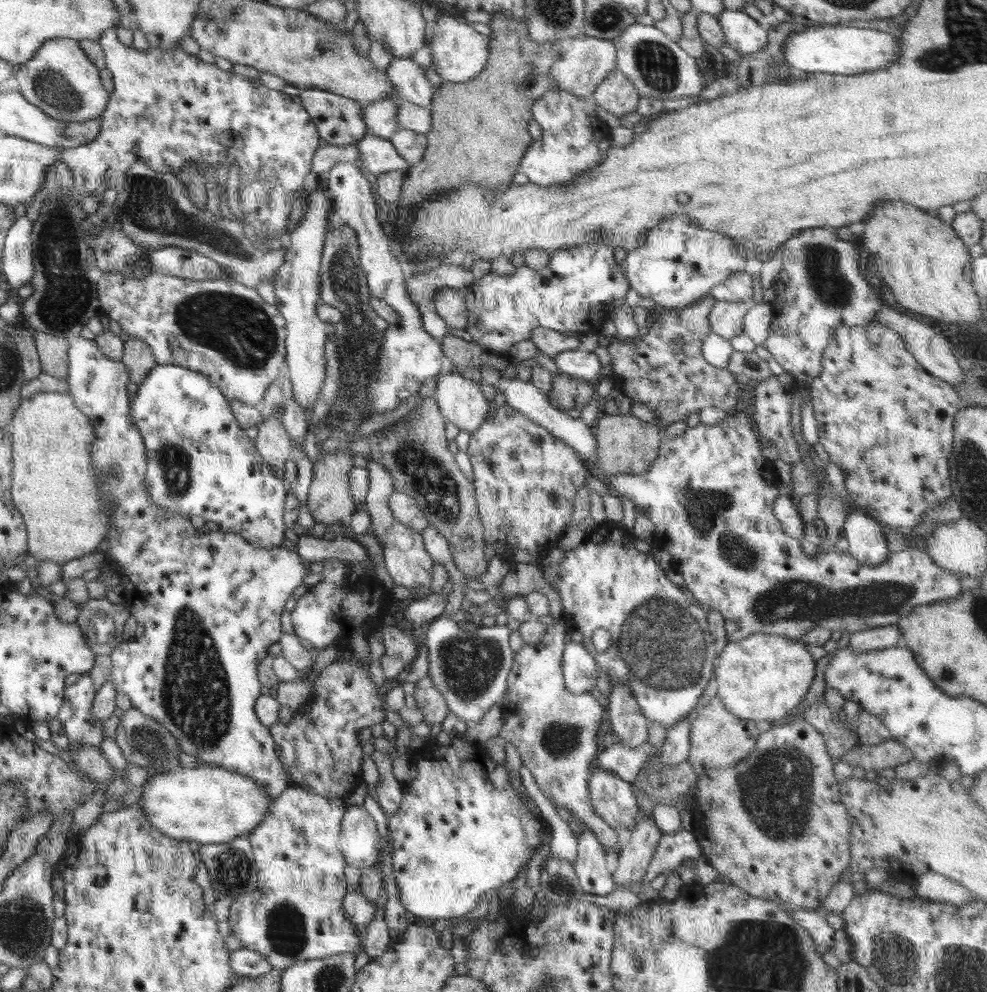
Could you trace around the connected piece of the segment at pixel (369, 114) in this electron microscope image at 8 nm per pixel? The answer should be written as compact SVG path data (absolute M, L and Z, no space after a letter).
M389 96L384 100L370 102L368 108L363 108L362 120L368 132L389 139L399 128L397 110L401 100Z

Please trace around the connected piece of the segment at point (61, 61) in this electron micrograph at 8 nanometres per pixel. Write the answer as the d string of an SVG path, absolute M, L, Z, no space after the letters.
M59 38L47 41L27 63L17 66L14 77L19 91L30 104L59 121L80 122L98 117L109 103L98 70L86 56L79 40Z

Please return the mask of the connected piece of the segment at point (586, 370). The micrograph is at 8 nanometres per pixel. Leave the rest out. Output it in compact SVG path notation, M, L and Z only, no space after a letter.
M576 348L560 352L553 360L559 374L586 379L589 382L596 382L601 377L602 365L593 351Z

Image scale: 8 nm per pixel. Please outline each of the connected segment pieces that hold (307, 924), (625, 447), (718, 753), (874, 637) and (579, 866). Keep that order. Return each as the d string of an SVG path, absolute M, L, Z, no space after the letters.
M291 785L284 792L280 793L271 802L271 810L265 814L264 820L260 821L260 824L256 825L255 830L252 829L247 837L249 838L251 849L253 852L253 857L257 866L257 887L252 891L234 900L234 903L230 906L230 916L228 919L228 924L232 929L231 935L239 938L242 941L242 947L248 948L250 950L255 950L259 952L262 956L265 956L265 960L271 964L273 969L278 969L280 971L286 970L288 966L296 964L296 962L302 962L304 960L312 959L324 959L327 956L339 955L344 953L362 953L364 950L363 940L361 940L359 934L360 929L351 922L351 920L346 919L346 913L344 913L344 905L342 905L342 898L346 896L349 892L347 889L347 882L345 879L345 868L347 867L347 862L345 861L343 852L339 849L338 838L341 833L341 822L343 819L343 814L348 806L344 801L346 797L343 798L324 798L315 792L309 792L301 786Z
M604 416L596 426L596 457L598 467L605 474L641 474L648 471L657 460L661 444L664 442L661 428L654 422L644 422L631 416Z
M718 697L701 708L691 722L690 750L687 761L692 765L697 778L704 769L729 767L751 754L760 731L752 719L742 720L732 714Z
M896 624L854 632L849 639L849 647L858 654L869 650L896 647L901 644L900 629Z
M585 826L577 836L577 843L577 857L573 868L583 895L609 895L615 889L615 884L613 874L606 867L604 847L596 835Z

